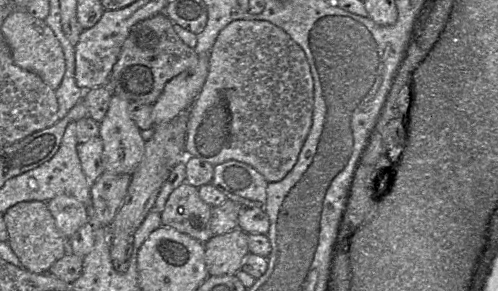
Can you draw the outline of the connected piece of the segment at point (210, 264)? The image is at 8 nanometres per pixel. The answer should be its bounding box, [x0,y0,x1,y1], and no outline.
[204,228,249,275]

